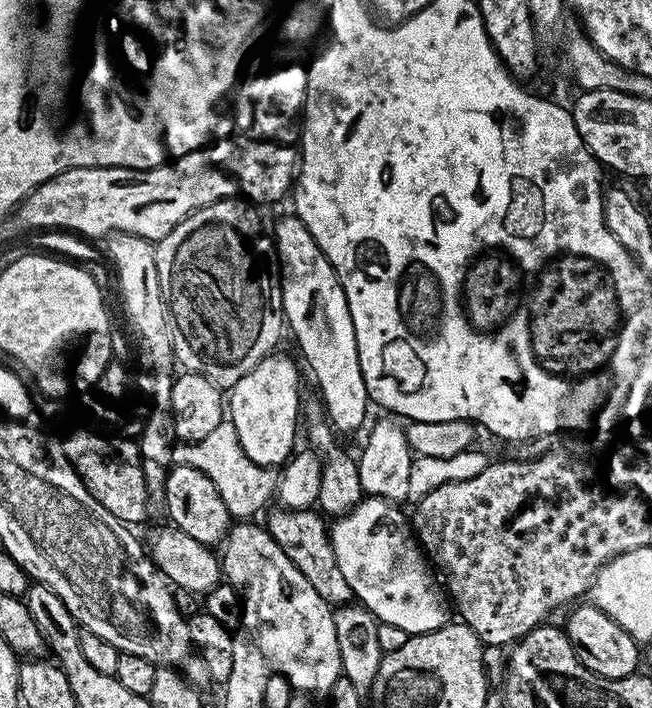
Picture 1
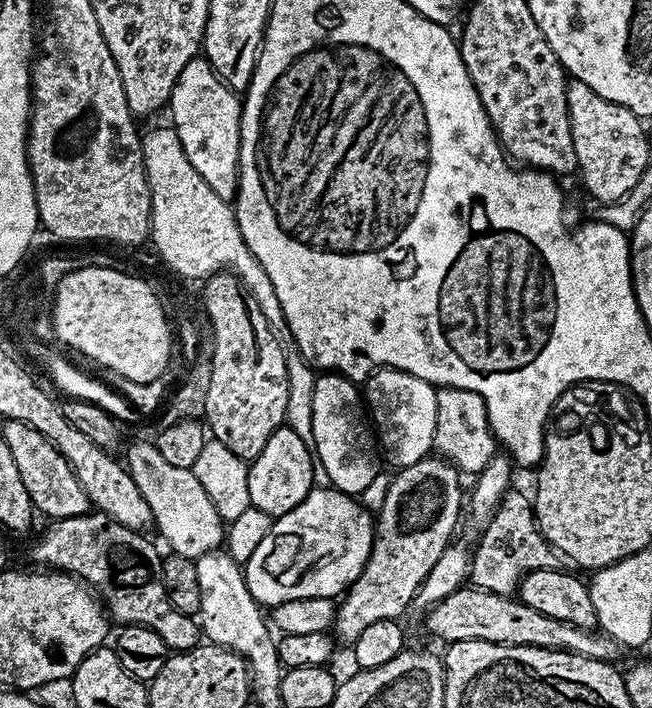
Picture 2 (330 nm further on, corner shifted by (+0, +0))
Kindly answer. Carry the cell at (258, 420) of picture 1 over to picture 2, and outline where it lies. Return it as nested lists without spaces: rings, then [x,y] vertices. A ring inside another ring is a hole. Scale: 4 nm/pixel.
[[[281,426],[270,434],[270,442],[262,449],[262,454],[248,464],[248,481],[250,482],[250,502],[252,507],[262,510],[273,518],[284,516],[298,502],[306,498],[306,494],[312,491],[312,462],[313,449],[294,430],[287,426]]]

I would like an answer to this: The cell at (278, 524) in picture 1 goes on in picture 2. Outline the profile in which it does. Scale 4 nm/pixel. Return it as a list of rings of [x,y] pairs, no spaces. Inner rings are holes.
[[[475,586],[454,590],[448,597],[429,607],[426,615],[429,630],[443,642],[481,640],[495,644],[549,648],[609,662],[615,661],[615,656],[622,652],[621,645],[599,630],[579,628],[570,622],[550,618],[550,614],[538,614],[538,610],[526,606],[518,598],[494,594]]]

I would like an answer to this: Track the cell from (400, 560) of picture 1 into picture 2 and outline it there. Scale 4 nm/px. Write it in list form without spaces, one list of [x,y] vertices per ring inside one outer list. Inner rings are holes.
[[[331,486],[313,487],[306,498],[294,506],[294,510],[273,519],[270,534],[262,538],[258,550],[254,550],[248,563],[243,565],[246,586],[261,606],[275,606],[298,598],[339,597],[362,574],[372,553],[375,536],[373,513],[357,497],[347,496]]]

